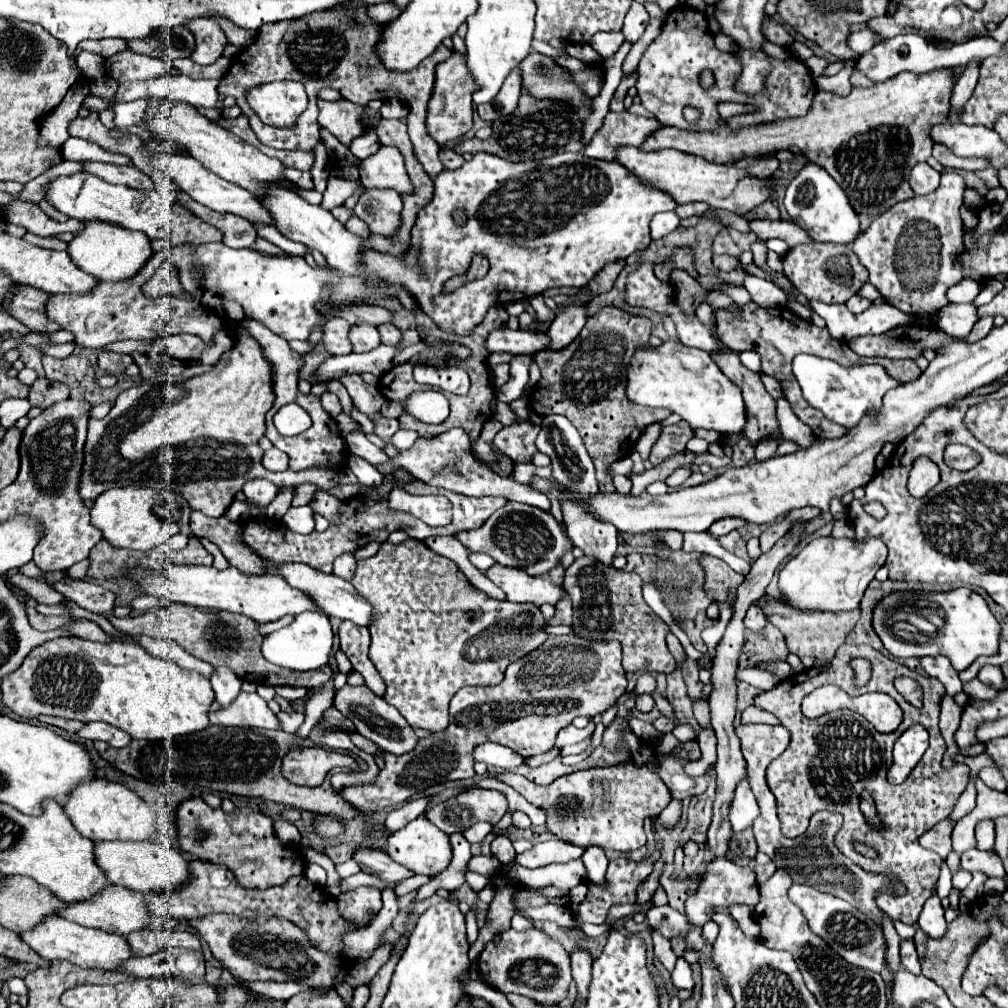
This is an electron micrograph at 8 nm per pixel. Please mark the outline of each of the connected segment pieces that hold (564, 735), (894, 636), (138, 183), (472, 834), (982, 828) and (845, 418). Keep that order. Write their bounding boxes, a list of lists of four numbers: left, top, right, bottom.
[[555,720,595,748],[873,588,1001,672],[81,160,153,190],[463,824,491,844],[975,820,995,850],[793,354,903,430]]

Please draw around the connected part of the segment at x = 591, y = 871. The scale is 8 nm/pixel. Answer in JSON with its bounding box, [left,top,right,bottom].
[581,846,609,884]

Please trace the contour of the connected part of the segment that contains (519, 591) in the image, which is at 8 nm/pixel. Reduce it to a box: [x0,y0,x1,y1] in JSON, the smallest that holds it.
[485,564,563,604]

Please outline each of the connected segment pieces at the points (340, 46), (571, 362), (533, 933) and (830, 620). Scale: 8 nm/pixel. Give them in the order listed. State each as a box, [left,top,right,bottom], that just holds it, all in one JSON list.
[[217,4,451,178],[529,306,669,492],[479,928,571,1006],[759,596,861,669]]

